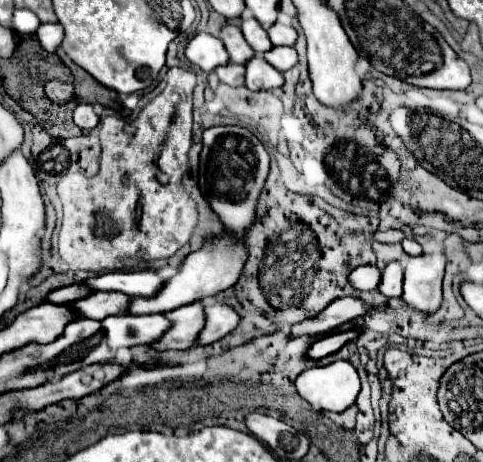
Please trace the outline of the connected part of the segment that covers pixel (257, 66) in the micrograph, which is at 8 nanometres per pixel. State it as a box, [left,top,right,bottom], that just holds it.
[245,55,283,91]

